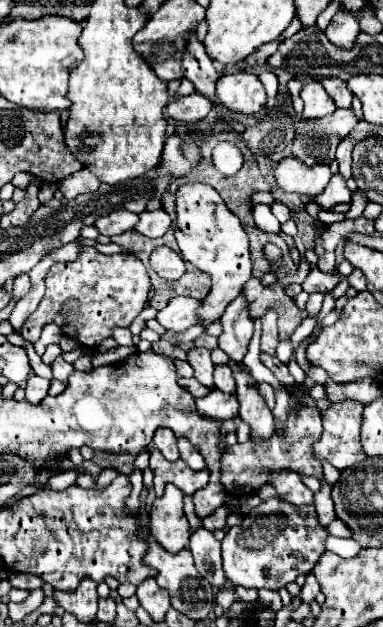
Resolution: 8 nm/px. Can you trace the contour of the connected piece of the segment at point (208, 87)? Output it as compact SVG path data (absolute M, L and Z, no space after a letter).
M195 36L189 40L187 52L183 56L183 72L185 78L195 84L195 92L207 96L209 100L217 100L215 82L221 74L215 70L203 44Z

